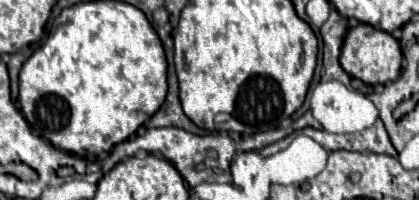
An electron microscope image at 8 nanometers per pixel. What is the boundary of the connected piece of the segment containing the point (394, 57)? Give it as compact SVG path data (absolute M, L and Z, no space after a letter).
M357 24L355 28L351 28L347 32L339 60L341 60L343 70L349 76L353 76L365 84L387 84L399 76L403 54L401 54L399 42L391 34L381 32L379 28L373 28L369 24Z

